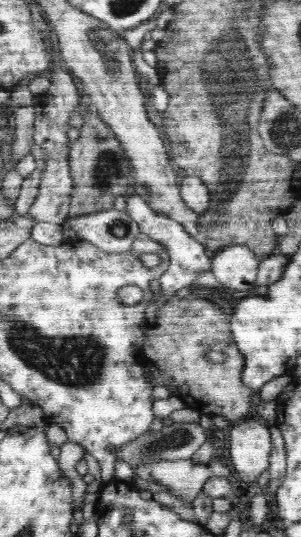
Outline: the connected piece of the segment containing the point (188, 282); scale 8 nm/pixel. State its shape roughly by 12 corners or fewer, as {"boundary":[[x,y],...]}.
{"boundary":[[140,195],[127,196],[125,212],[140,231],[169,254],[145,321],[180,289],[211,270],[206,247],[167,216],[153,212]]}

